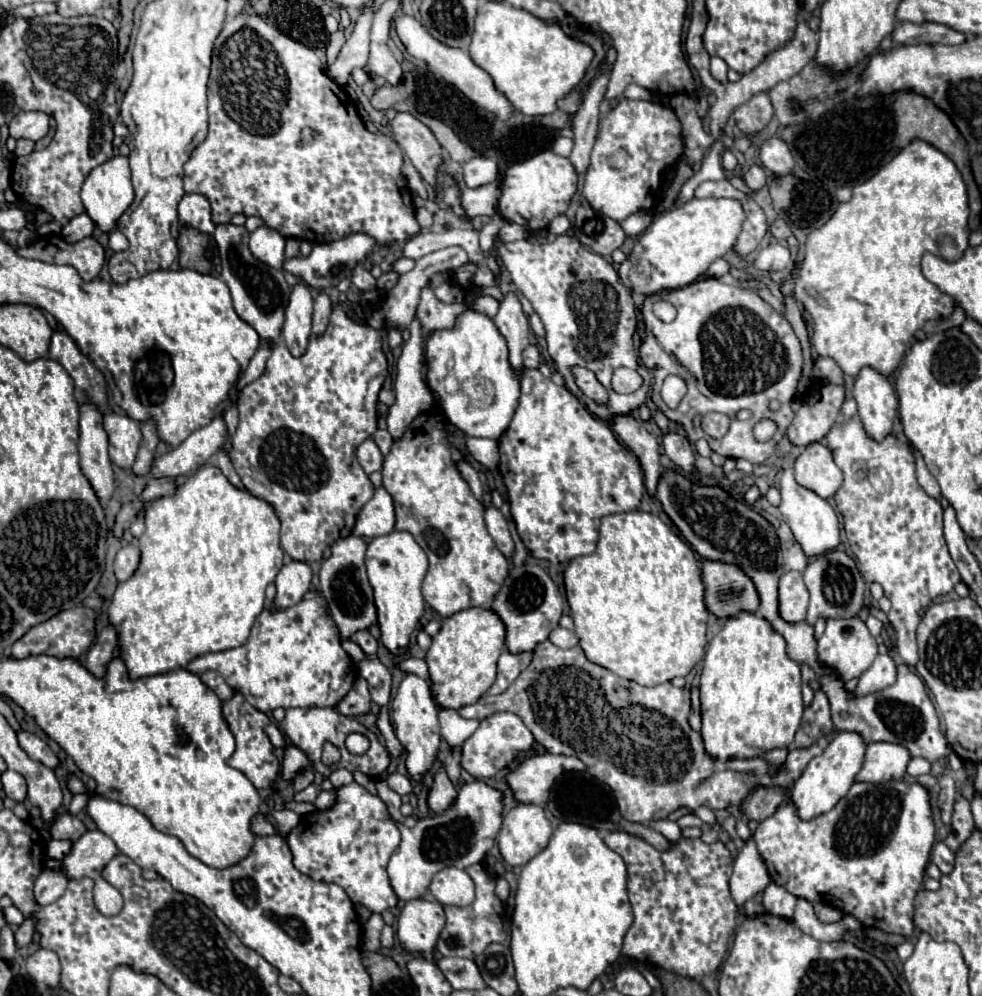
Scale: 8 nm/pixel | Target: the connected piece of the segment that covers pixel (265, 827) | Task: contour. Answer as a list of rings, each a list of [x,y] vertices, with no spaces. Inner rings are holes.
[[[258,814],[258,816],[252,820],[252,830],[254,830],[254,834],[258,834],[258,836],[274,834],[274,826],[272,826],[262,814]]]

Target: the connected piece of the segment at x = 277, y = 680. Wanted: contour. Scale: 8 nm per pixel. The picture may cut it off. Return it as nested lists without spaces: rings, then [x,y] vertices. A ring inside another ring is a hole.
[[[308,590],[304,598],[288,610],[264,610],[256,618],[246,644],[198,656],[186,670],[198,676],[206,670],[220,672],[226,684],[242,692],[260,712],[296,706],[336,706],[356,680],[356,666],[340,646],[340,632],[320,590]]]

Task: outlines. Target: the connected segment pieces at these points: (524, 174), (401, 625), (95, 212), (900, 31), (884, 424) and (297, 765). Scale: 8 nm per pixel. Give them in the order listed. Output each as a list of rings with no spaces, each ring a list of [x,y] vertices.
[[[544,150],[524,162],[512,164],[502,180],[502,196],[498,200],[498,214],[508,220],[524,226],[528,232],[544,230],[552,218],[564,214],[570,206],[570,198],[576,192],[578,176],[568,158]]]
[[[394,530],[392,534],[378,536],[368,542],[364,566],[368,572],[370,586],[374,590],[374,604],[376,604],[382,644],[392,654],[400,656],[408,652],[410,634],[414,632],[414,628],[418,626],[418,620],[424,614],[424,598],[420,592],[420,584],[428,570],[428,558],[408,532]]]
[[[114,156],[108,162],[100,164],[98,168],[94,168],[86,182],[82,184],[82,192],[80,192],[82,204],[86,208],[86,214],[92,218],[92,222],[96,224],[96,228],[100,228],[102,232],[110,232],[116,228],[118,218],[124,214],[124,210],[132,204],[134,200],[134,190],[132,190],[132,182],[130,182],[130,166],[128,166],[128,158],[126,156]]]
[[[900,22],[892,32],[892,40],[896,44],[960,44],[966,36],[944,24]]]
[[[862,368],[854,384],[854,400],[866,434],[880,442],[892,432],[898,398],[890,382],[872,368]]]
[[[288,744],[288,746],[286,746],[286,752],[284,752],[284,762],[282,762],[282,778],[284,778],[284,780],[292,780],[292,778],[294,778],[300,770],[304,770],[308,764],[310,764],[308,756],[306,756],[300,748]]]

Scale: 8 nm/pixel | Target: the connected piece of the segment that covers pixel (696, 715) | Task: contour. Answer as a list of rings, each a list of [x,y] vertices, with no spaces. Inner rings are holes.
[[[692,686],[690,692],[692,692],[692,714],[690,714],[690,726],[698,732],[698,730],[700,730],[700,694],[698,686]]]

